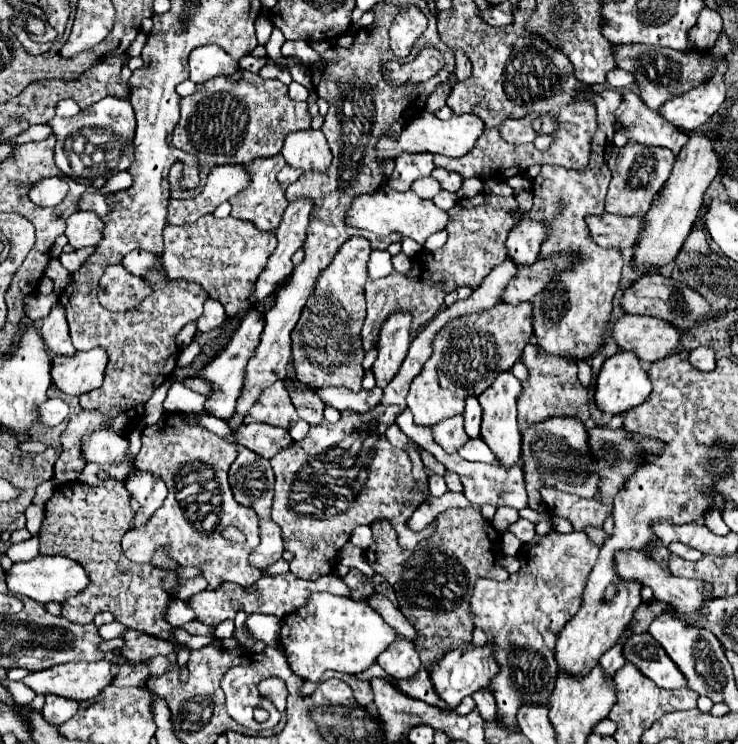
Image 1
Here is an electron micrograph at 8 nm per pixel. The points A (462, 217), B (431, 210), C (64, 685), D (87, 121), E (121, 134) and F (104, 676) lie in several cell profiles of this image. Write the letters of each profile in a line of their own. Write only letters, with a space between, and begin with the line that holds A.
A
B
C F
D E

